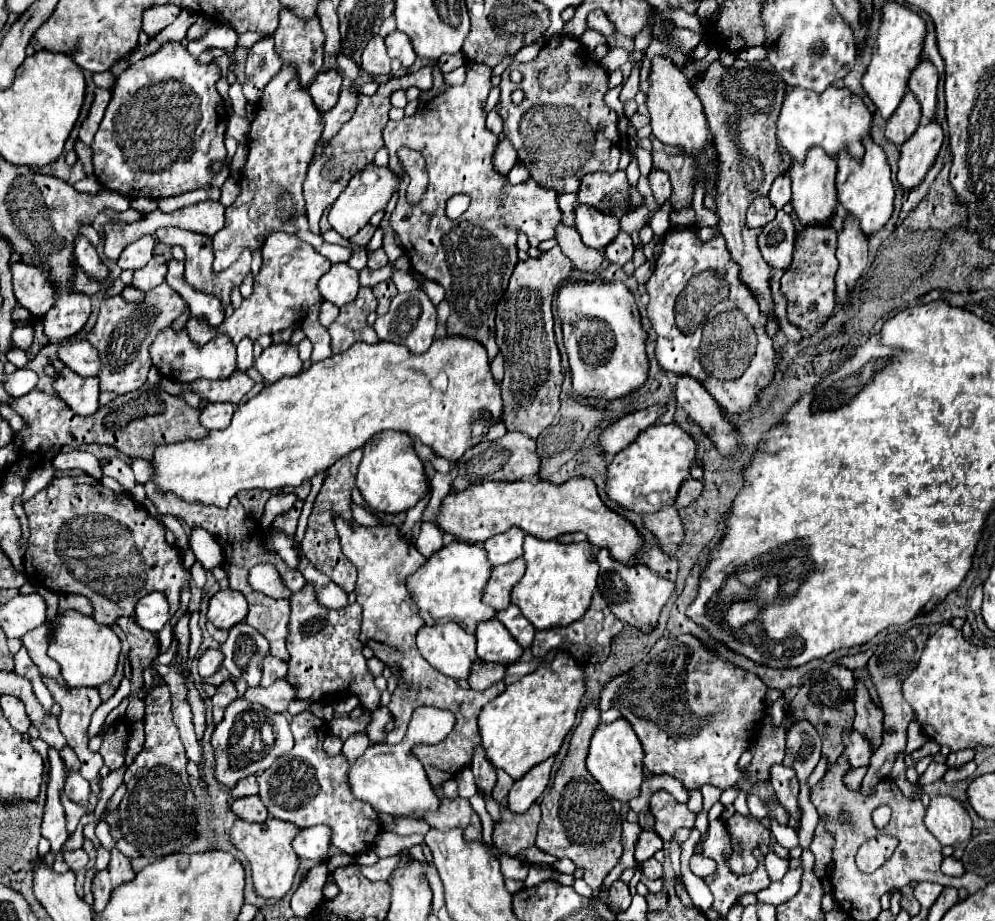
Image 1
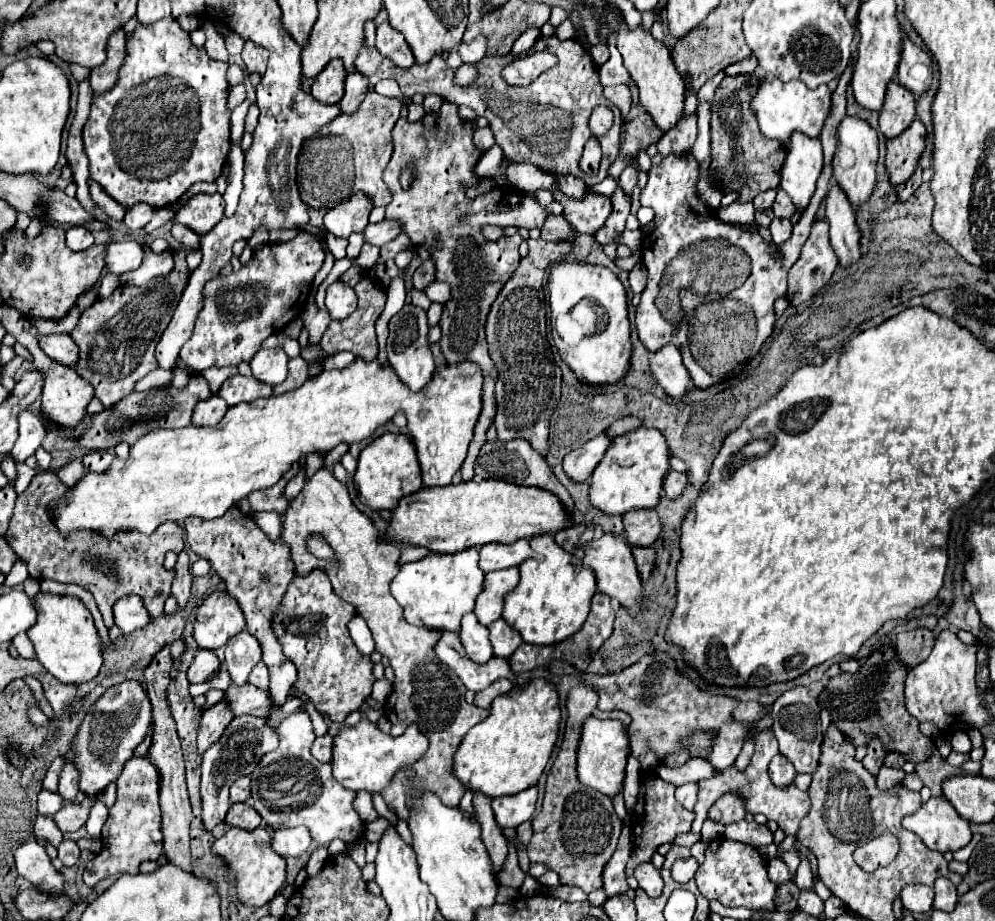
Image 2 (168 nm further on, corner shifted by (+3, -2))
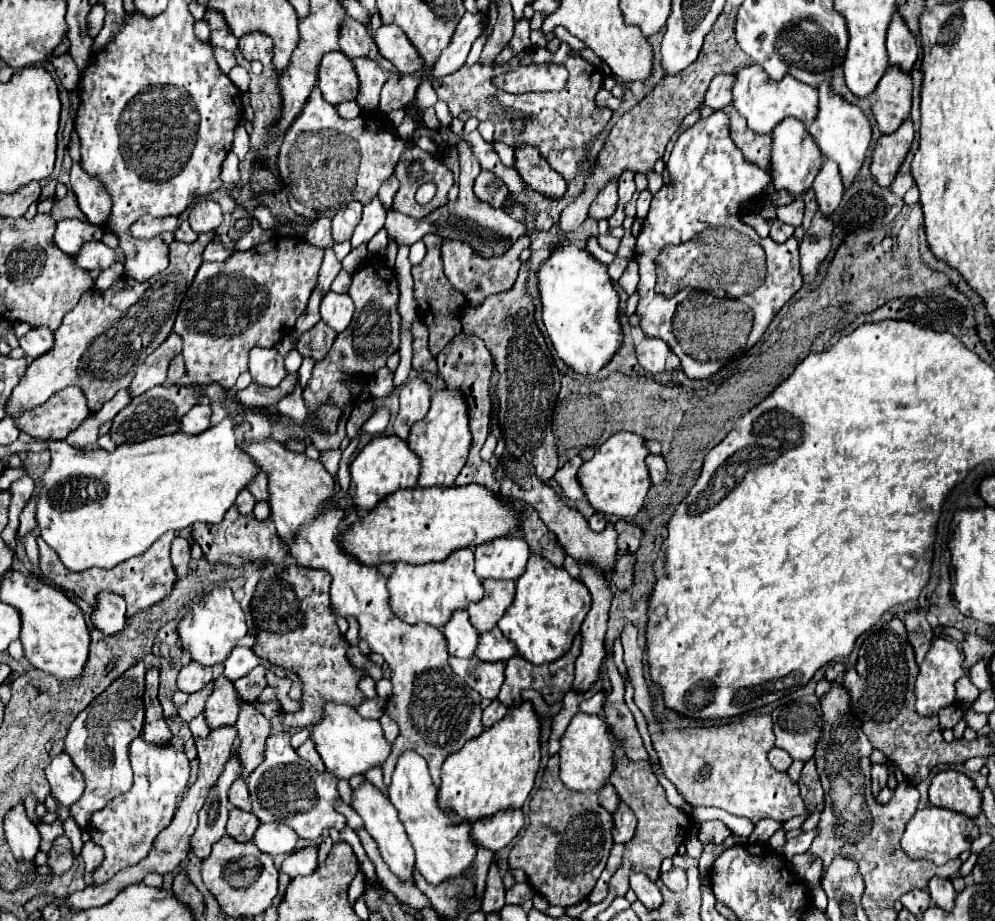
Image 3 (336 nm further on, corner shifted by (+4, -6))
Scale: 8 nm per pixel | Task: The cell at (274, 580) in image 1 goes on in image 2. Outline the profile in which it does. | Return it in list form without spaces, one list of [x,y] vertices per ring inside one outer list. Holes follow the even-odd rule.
[[[318,469],[312,477],[306,479],[304,489],[294,499],[290,499],[282,519],[282,539],[292,549],[296,573],[304,575],[314,567],[324,569],[330,575],[334,593],[346,603],[354,605],[356,613],[364,617],[368,629],[372,631],[376,651],[390,659],[394,669],[394,691],[384,703],[384,715],[392,723],[392,735],[402,735],[406,727],[414,723],[430,741],[428,751],[412,767],[396,773],[386,791],[380,795],[398,811],[402,819],[408,819],[408,805],[404,795],[412,785],[418,785],[420,789],[432,789],[440,795],[444,805],[458,807],[464,789],[460,789],[460,781],[452,777],[452,757],[468,729],[484,721],[488,711],[466,703],[464,683],[436,657],[434,645],[442,637],[442,631],[410,625],[402,615],[400,603],[390,595],[390,581],[398,573],[398,545],[384,541],[384,535],[372,525],[372,521],[354,507],[346,485],[340,483],[328,469]],[[310,535],[320,535],[332,547],[332,561],[316,559],[308,551],[306,541]]]

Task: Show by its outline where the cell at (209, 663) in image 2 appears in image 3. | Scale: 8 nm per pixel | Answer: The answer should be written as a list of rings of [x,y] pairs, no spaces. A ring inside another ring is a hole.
[[[191,661],[189,665],[185,665],[179,671],[177,689],[179,691],[185,691],[185,693],[195,693],[195,691],[201,691],[211,679],[213,679],[211,667],[197,665],[197,661]]]

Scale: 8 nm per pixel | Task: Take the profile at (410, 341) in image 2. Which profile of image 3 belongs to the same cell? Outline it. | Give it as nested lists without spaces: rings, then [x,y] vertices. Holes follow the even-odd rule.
[[[419,377],[409,379],[399,389],[401,409],[395,419],[395,433],[401,439],[407,439],[409,427],[429,411],[429,399],[431,399],[431,387],[425,379],[419,379]]]

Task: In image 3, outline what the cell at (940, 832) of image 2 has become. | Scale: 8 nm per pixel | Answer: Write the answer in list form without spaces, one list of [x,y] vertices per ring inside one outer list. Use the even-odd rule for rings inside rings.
[[[925,807],[917,811],[913,819],[907,823],[907,829],[901,837],[901,847],[913,859],[927,859],[933,861],[935,865],[943,865],[949,859],[959,857],[959,853],[967,851],[977,837],[979,837],[979,829],[969,817],[943,807]]]

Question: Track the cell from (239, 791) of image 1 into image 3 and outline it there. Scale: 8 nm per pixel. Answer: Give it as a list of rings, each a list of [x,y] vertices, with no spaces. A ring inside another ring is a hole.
[[[243,777],[235,779],[235,783],[231,785],[231,789],[229,789],[229,801],[231,801],[235,807],[243,809],[243,811],[251,811],[249,791],[247,791],[247,785],[245,785]]]

